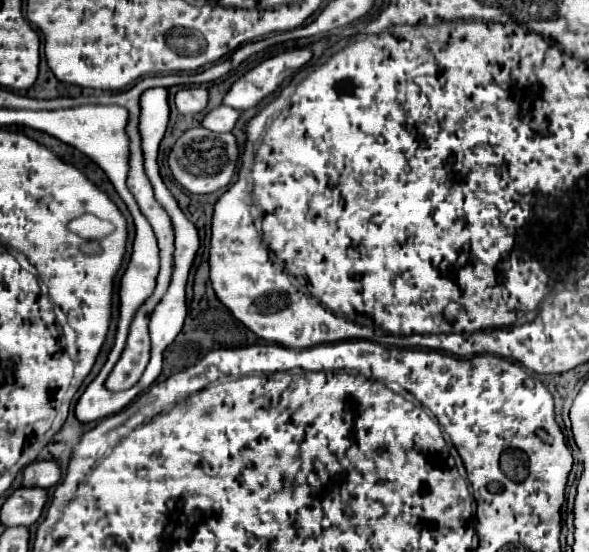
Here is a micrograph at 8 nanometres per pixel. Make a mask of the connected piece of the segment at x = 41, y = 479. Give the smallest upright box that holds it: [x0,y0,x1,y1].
[21,460,61,488]

